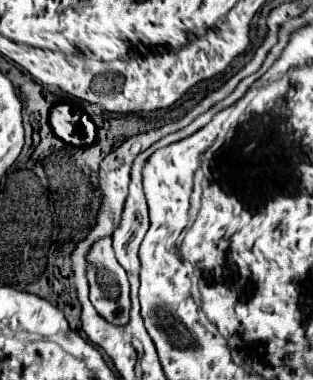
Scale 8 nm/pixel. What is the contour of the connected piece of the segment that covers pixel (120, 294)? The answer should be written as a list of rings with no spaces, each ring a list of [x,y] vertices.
[[[111,236],[101,238],[101,242],[95,242],[87,252],[87,282],[89,282],[89,298],[95,310],[113,324],[127,324],[129,322],[129,282],[127,274],[121,268],[121,264],[115,258]]]

